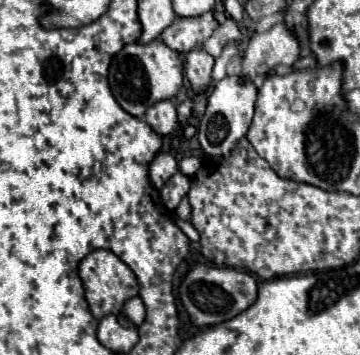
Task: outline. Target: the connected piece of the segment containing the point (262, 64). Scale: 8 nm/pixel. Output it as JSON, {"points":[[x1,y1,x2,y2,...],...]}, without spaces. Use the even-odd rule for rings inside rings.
{"points":[[278,23,264,33,254,33,242,59,242,75,246,75,246,79,254,79,256,75,268,75,276,65,292,67,298,61,298,57,300,57,298,37,294,35,292,29,286,27,286,23]]}

